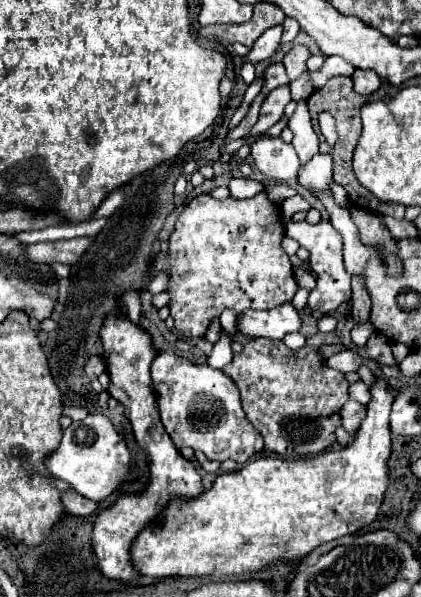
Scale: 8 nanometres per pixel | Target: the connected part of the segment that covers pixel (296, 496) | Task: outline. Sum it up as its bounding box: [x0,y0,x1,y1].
[131,377,393,579]

